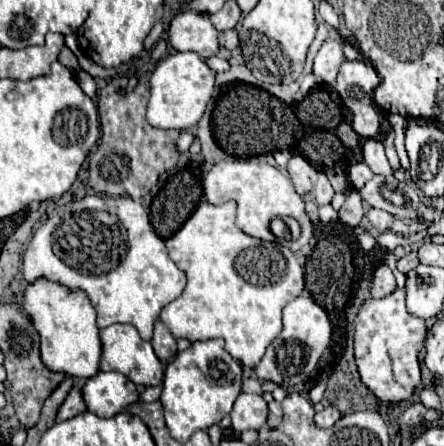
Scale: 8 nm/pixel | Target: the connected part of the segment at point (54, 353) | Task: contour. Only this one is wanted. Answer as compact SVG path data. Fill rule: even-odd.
M39 279L37 283L27 285L25 311L31 315L33 325L39 331L41 359L45 361L47 369L79 379L91 379L99 373L103 347L99 327L95 323L97 313L81 291L65 291L65 287L57 283Z

